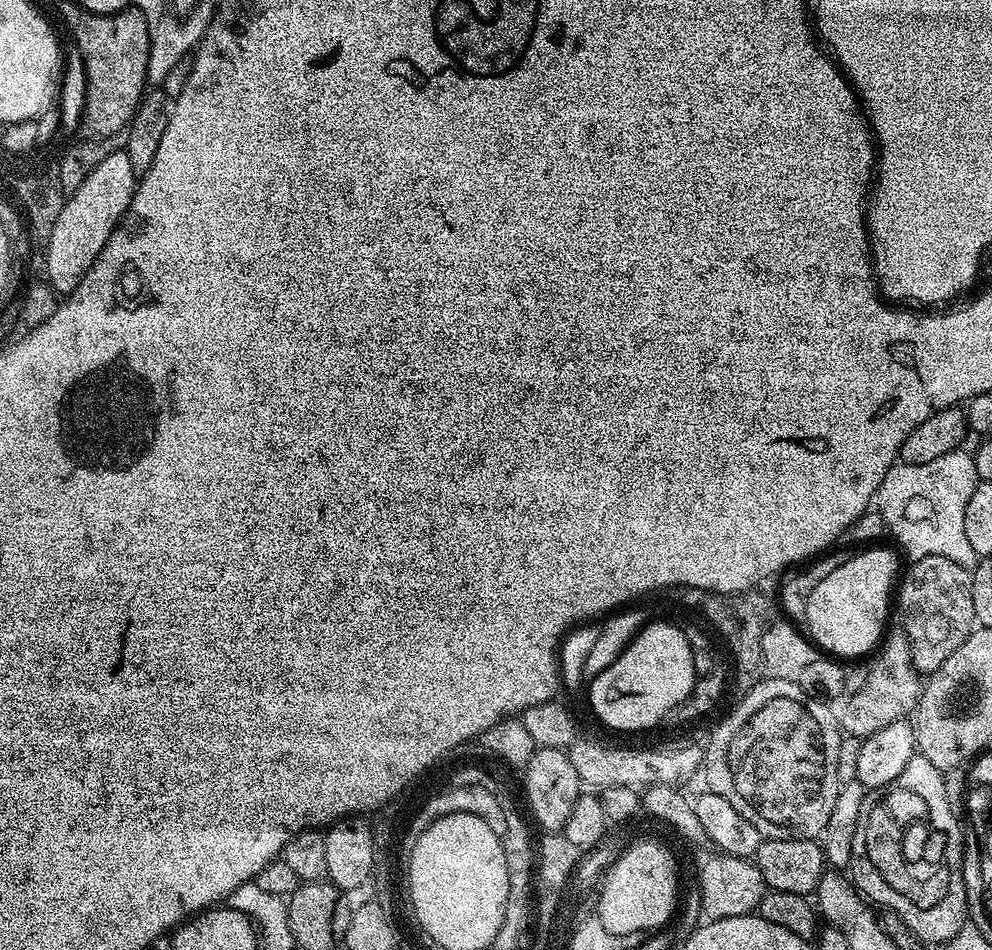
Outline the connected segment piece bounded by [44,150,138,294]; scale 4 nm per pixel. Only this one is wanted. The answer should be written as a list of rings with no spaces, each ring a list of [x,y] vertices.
[[[121,150],[112,155],[112,160],[104,160],[91,168],[85,180],[65,199],[57,221],[54,222],[48,252],[45,254],[44,272],[53,292],[73,292],[90,266],[94,266],[98,254],[102,254],[102,246],[106,246],[110,234],[127,214],[137,183],[138,174],[128,153]]]

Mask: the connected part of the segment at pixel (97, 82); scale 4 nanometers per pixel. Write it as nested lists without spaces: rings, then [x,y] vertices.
[[[139,6],[119,8],[116,12],[100,12],[85,21],[77,21],[80,44],[84,52],[78,59],[85,68],[85,120],[88,121],[89,133],[103,135],[117,129],[121,133],[127,129],[136,107],[146,95],[148,79],[148,59],[150,58],[150,30],[148,19],[144,17],[144,11]]]

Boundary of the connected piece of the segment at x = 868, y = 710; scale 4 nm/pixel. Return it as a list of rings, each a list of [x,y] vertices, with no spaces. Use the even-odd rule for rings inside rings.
[[[902,630],[891,632],[883,637],[875,653],[876,661],[871,661],[866,686],[847,697],[848,705],[844,708],[844,717],[841,715],[838,723],[849,736],[864,739],[882,730],[882,726],[890,726],[890,722],[911,717],[920,702],[922,676],[916,671],[912,661],[912,647],[908,635]]]

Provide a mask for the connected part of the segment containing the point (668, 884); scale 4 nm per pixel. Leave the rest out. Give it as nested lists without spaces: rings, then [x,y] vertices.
[[[652,840],[630,845],[613,862],[612,869],[603,873],[599,898],[602,900],[599,913],[604,912],[606,930],[651,933],[655,924],[664,924],[671,916],[672,920],[678,908],[675,858]]]

